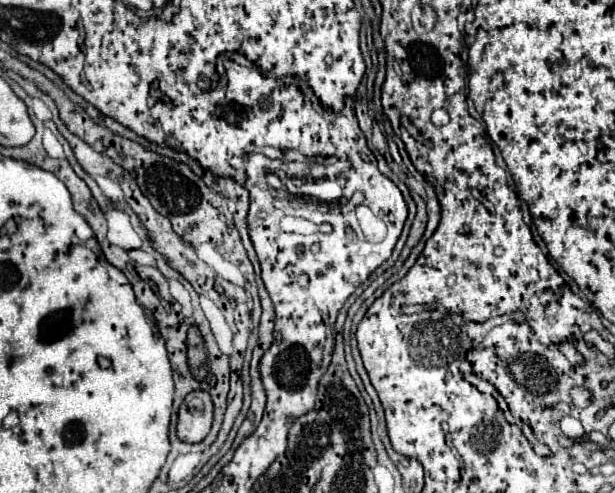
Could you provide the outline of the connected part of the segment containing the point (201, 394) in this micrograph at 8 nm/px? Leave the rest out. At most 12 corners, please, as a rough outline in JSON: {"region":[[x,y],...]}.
{"region":[[206,390],[188,394],[178,410],[178,438],[202,442],[214,406]]}

